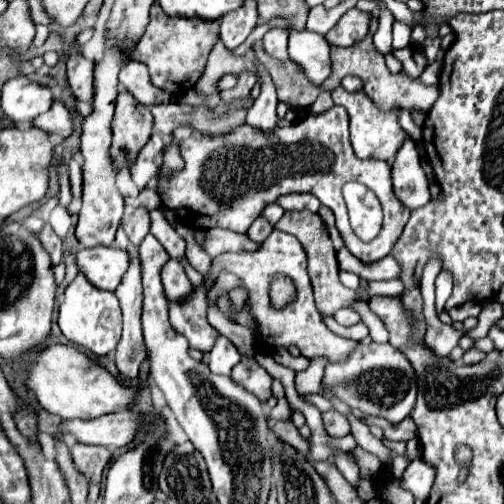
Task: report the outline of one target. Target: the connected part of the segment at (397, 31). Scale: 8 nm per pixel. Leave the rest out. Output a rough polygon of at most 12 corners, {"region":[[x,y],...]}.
{"region":[[394,21],[394,49],[410,43],[410,27]]}

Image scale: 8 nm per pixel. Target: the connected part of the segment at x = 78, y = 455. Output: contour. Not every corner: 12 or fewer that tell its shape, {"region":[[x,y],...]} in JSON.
{"region":[[74,443],[76,469],[90,481],[88,501],[100,493],[102,471],[112,453],[106,447]]}

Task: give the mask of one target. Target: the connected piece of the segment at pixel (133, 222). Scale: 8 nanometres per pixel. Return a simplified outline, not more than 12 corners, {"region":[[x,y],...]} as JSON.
{"region":[[134,209],[124,219],[130,247],[138,247],[150,229],[148,211]]}

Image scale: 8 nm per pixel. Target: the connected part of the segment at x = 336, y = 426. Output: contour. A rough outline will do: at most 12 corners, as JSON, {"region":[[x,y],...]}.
{"region":[[328,411],[322,419],[330,437],[346,437],[350,423],[342,413]]}

